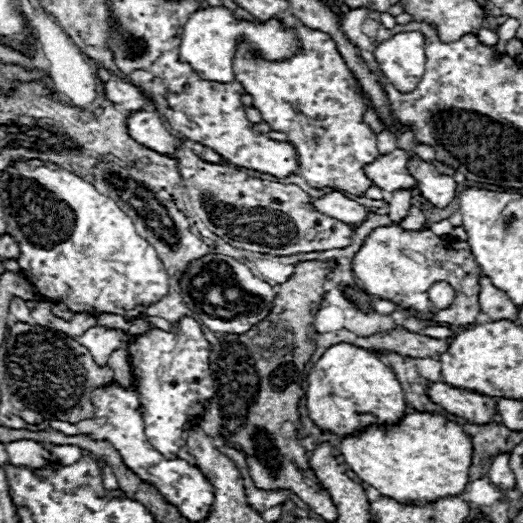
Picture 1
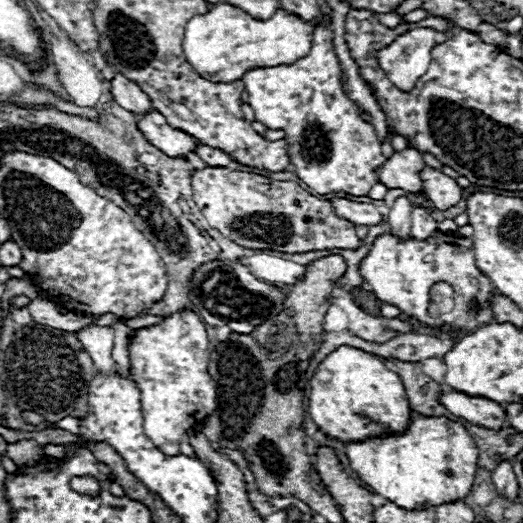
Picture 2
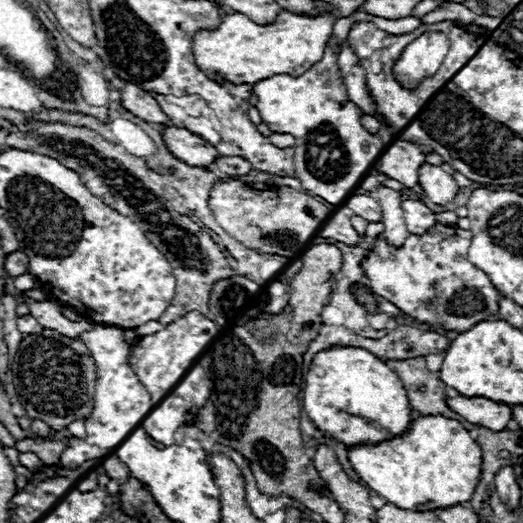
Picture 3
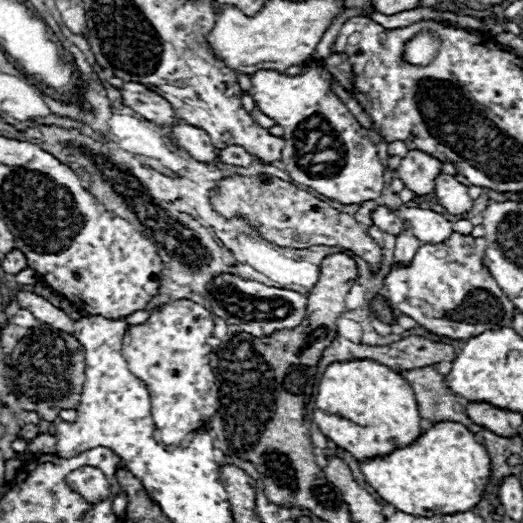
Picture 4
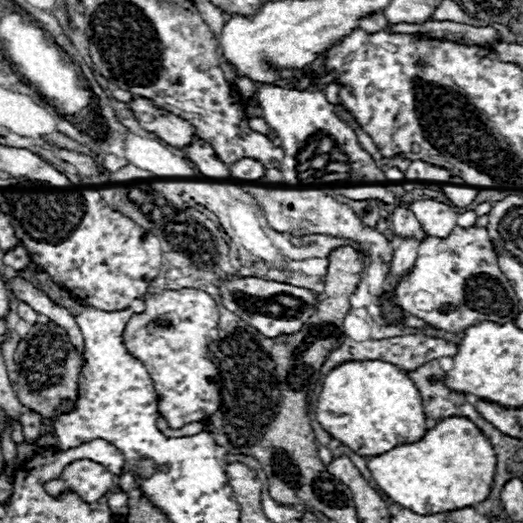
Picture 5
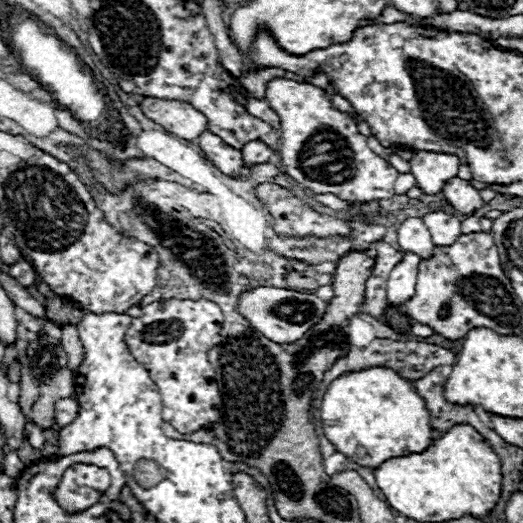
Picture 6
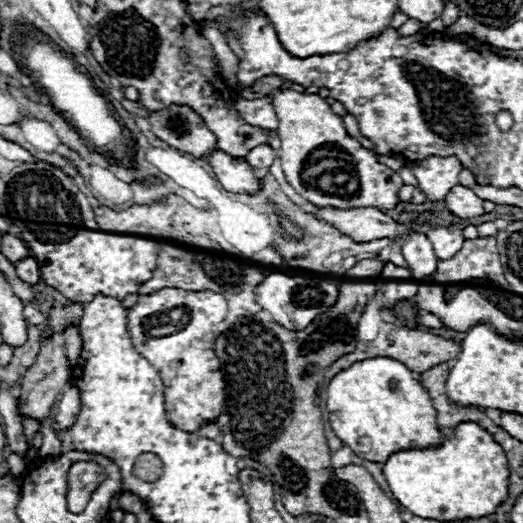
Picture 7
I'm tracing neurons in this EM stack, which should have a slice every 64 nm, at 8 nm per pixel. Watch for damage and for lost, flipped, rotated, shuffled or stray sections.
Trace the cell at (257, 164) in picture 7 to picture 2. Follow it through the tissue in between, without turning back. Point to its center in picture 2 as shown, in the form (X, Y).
(214, 158)

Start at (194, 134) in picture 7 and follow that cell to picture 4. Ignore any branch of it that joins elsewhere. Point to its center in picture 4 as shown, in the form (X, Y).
(147, 104)

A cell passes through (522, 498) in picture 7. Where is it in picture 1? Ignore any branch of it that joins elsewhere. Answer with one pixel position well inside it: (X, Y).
(500, 473)

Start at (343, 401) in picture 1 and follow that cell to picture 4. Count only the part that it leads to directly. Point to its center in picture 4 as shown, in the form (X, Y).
(365, 407)

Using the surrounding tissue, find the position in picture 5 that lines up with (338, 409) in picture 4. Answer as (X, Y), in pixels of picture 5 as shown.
(338, 403)

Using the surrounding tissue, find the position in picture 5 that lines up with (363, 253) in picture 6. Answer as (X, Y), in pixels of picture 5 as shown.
(363, 247)

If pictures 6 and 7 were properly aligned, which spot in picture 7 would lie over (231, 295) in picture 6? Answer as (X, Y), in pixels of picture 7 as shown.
(235, 280)

